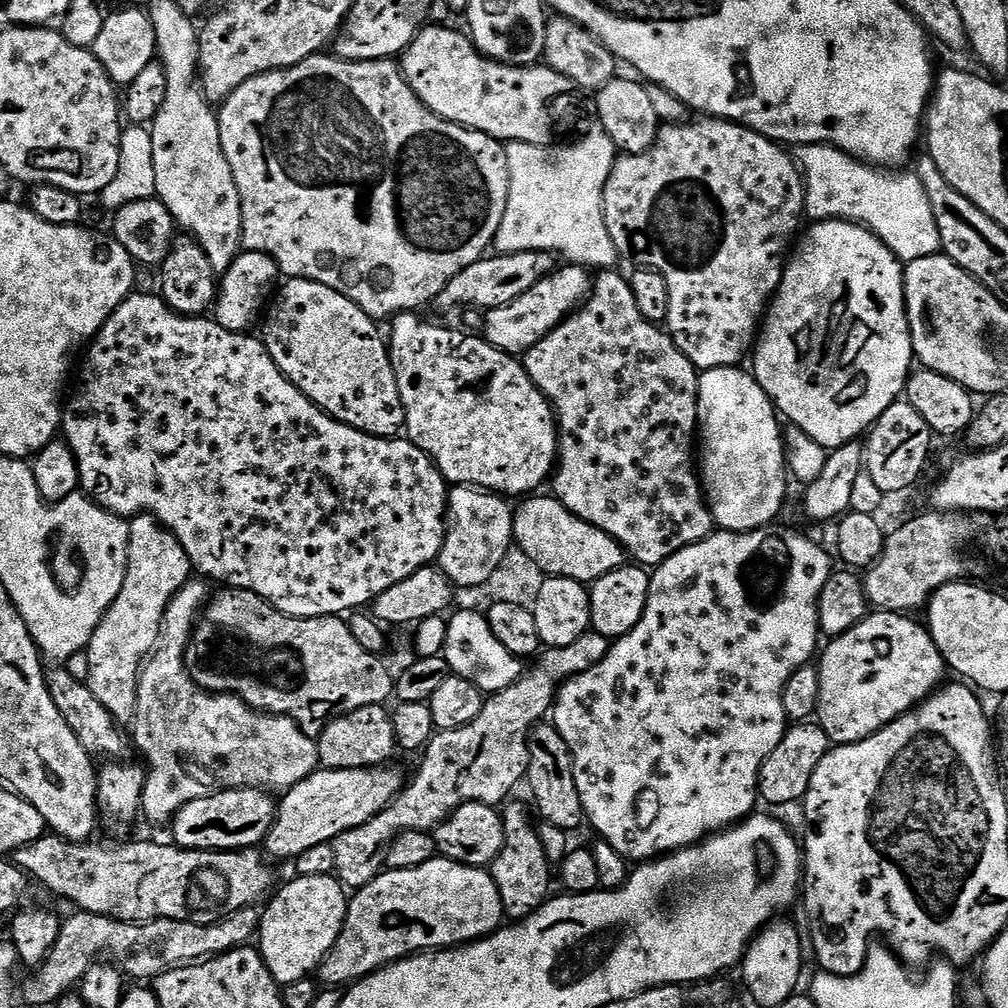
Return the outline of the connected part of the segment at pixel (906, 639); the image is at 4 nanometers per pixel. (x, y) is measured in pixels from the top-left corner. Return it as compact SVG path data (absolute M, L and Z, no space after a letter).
M879 610L873 611L865 616L862 622L858 622L858 626L854 626L846 634L829 639L828 649L821 651L818 656L818 667L820 669L820 706L818 709L818 722L826 730L829 741L833 745L839 746L842 744L857 744L866 738L870 738L878 730L882 730L890 722L894 722L899 716L905 716L907 712L911 712L918 704L923 704L933 692L937 691L945 683L944 672L946 673L946 665L942 654L938 650L938 646L934 642L931 632L923 623L920 624L908 614L899 612L882 612Z

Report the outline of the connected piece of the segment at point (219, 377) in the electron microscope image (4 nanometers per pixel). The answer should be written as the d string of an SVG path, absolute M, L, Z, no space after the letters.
M133 294L125 298L114 310L114 314L104 323L102 330L96 335L95 340L87 345L87 352L88 357L84 360L84 369L80 372L80 385L77 386L76 393L69 400L67 397L66 403L62 408L62 439L68 443L70 450L74 450L74 454L76 455L80 486L84 495L88 499L93 500L98 506L102 506L107 512L112 512L116 516L131 518L141 514L147 514L159 520L165 528L171 530L174 538L178 538L178 542L182 542L182 550L186 550L193 569L201 577L207 578L209 581L217 580L220 586L250 590L262 597L268 604L273 604L277 610L287 616L293 616L294 618L318 618L319 616L340 616L341 614L351 613L353 610L363 609L360 607L363 604L364 607L371 605L372 601L378 598L378 594L382 594L382 590L390 590L390 586L395 586L397 582L402 582L402 578L410 578L410 574L435 565L439 561L440 551L444 545L444 536L448 532L446 521L448 518L448 493L450 491L450 485L442 473L436 468L436 463L425 452L418 450L418 446L414 446L411 440L407 438L371 436L362 430L351 428L342 422L338 422L333 416L322 411L310 398L306 398L302 394L302 390L298 390L298 386L294 386L294 382L290 382L290 378L286 378L286 374L282 374L282 370L278 370L274 358L270 358L270 354L266 350L263 339L256 337L255 340L252 334L248 332L232 333L230 330L224 330L212 318L205 318L204 316L180 316L164 301L164 297L159 294L153 294L153 296Z

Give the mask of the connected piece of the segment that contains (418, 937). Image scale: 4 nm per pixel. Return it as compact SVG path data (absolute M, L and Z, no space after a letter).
M443 858L414 866L410 870L385 870L349 899L348 913L336 945L329 950L324 963L318 969L319 983L328 988L348 986L372 975L379 968L395 964L397 960L404 960L408 956L483 940L501 927L504 919L502 898L498 894L498 886L491 871L471 868Z

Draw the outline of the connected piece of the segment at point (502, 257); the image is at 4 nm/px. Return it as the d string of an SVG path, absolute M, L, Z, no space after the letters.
M550 252L492 254L466 266L462 274L454 274L454 278L450 278L448 285L437 294L434 304L440 308L460 307L460 310L487 310L506 306L514 302L514 298L522 298L526 290L534 290L534 286L555 272L557 267L557 257Z

